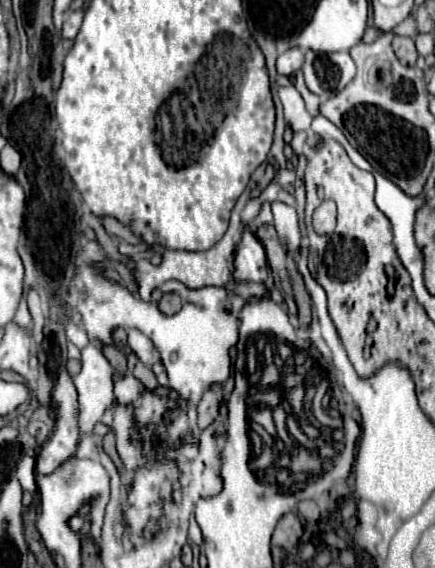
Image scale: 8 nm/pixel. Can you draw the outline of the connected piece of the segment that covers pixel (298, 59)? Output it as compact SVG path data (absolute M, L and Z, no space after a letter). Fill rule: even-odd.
M290 47L290 49L286 49L286 51L278 57L276 67L278 67L278 73L292 77L292 75L302 67L302 63L304 63L302 51L300 51L298 47Z

